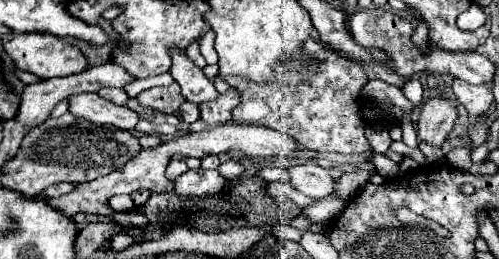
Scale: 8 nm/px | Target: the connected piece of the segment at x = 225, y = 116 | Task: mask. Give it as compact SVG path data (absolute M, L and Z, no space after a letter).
M235 89L227 91L227 93L219 93L217 99L201 103L199 111L201 111L201 119L209 125L221 125L227 123L231 119L231 111L239 105L241 97Z

